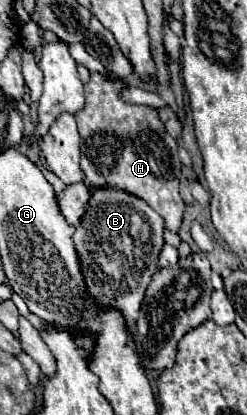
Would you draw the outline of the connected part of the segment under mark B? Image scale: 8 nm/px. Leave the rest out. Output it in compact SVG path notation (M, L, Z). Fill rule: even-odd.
M90 187L86 213L82 215L82 221L76 225L72 241L80 257L80 269L82 269L82 275L86 277L90 297L94 297L94 303L98 305L98 309L118 309L122 317L126 319L128 329L136 327L142 297L154 273L158 271L158 253L162 251L162 245L164 245L164 229L166 225L162 217L150 205L146 205L146 201L142 201L140 197L134 197L132 193L126 193L122 189Z

